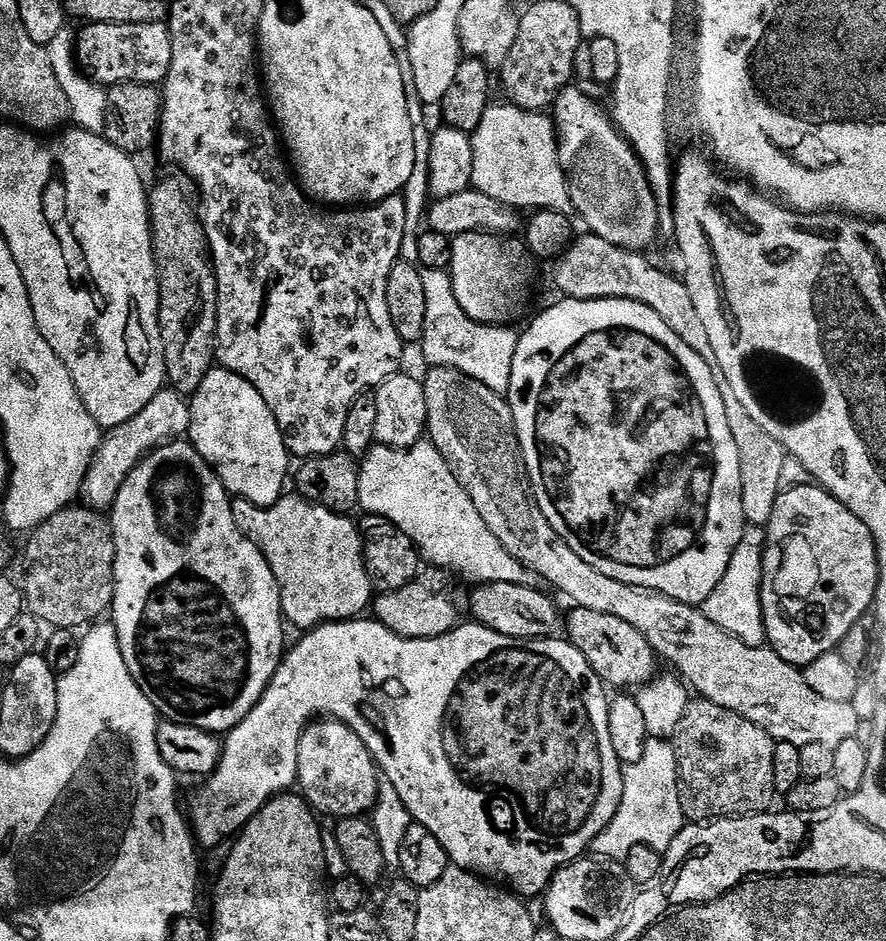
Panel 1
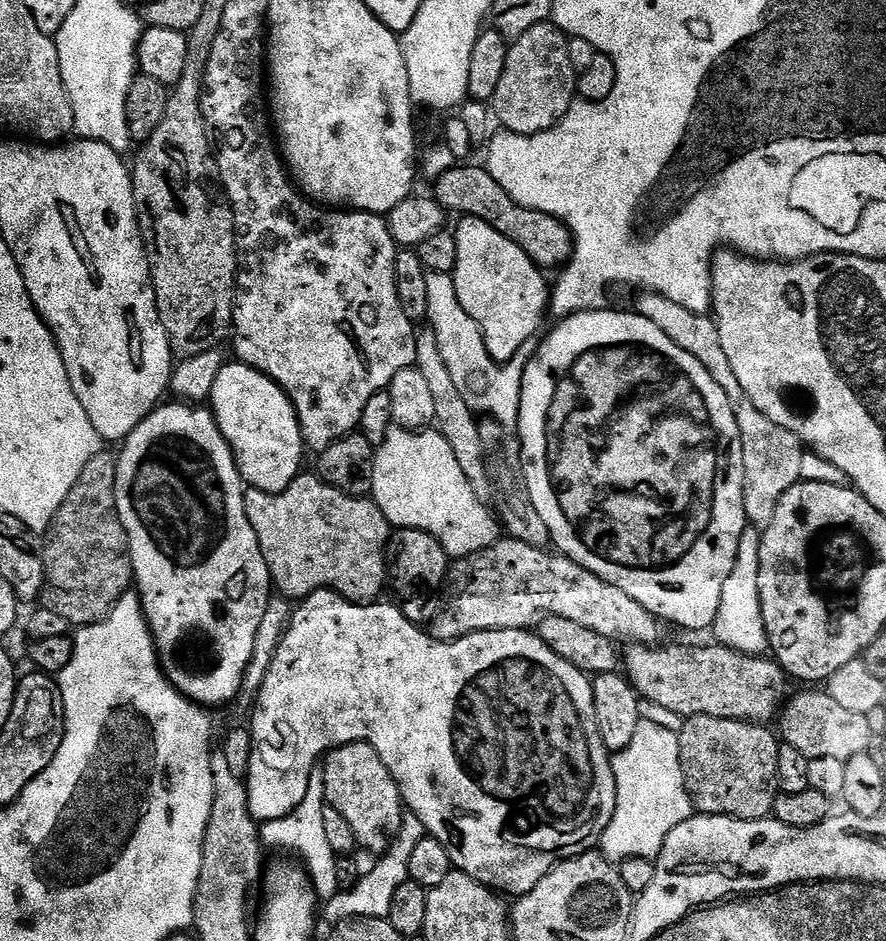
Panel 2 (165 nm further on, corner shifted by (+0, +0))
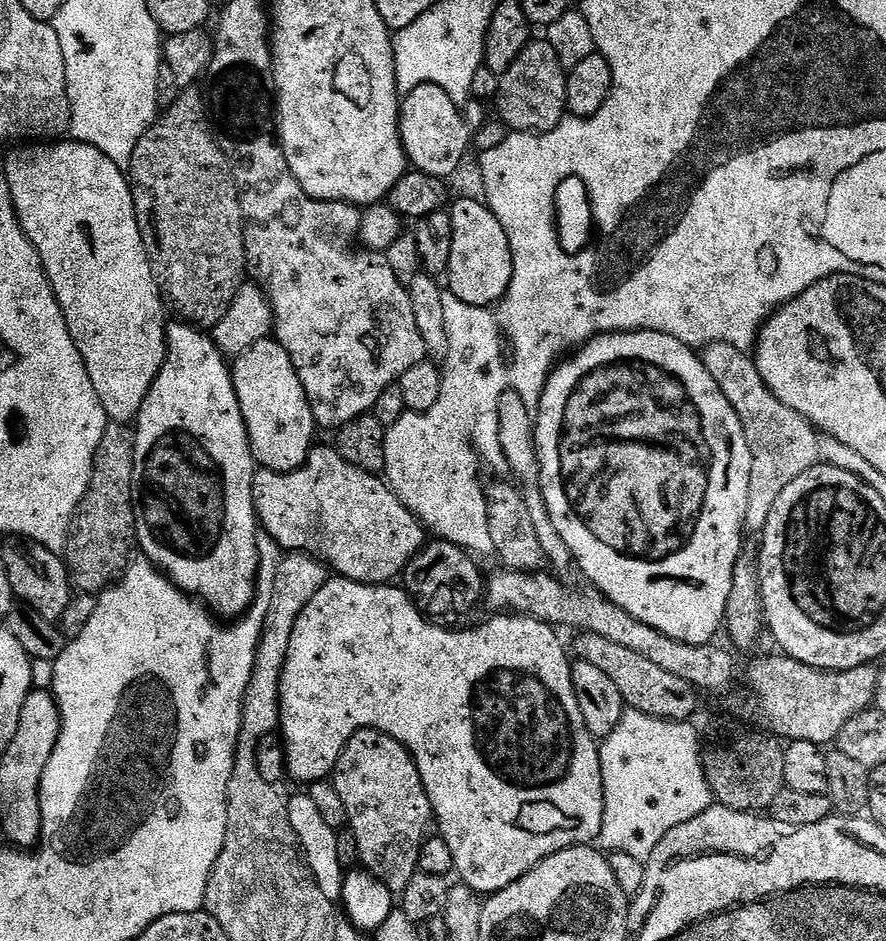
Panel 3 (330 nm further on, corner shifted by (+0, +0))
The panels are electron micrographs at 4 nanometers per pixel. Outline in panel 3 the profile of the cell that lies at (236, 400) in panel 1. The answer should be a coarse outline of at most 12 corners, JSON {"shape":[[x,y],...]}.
{"shape":[[274,338],[231,369],[252,455],[293,472],[312,453],[312,403]]}

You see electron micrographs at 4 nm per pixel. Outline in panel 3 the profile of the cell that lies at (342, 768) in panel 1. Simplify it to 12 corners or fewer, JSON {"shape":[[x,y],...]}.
{"shape":[[348,737],[330,779],[361,865],[402,894],[434,820],[408,748]]}

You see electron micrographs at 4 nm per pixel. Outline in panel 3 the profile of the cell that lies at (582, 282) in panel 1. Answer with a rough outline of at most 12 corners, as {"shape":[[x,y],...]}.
{"shape":[[745,349],[702,359],[742,422],[752,459],[744,527],[816,467],[817,429],[774,398]]}

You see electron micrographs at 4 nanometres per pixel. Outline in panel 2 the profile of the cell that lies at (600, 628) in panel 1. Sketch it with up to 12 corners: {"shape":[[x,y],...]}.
{"shape":[[633,644],[645,701],[679,718],[767,725],[786,673],[723,644]]}

